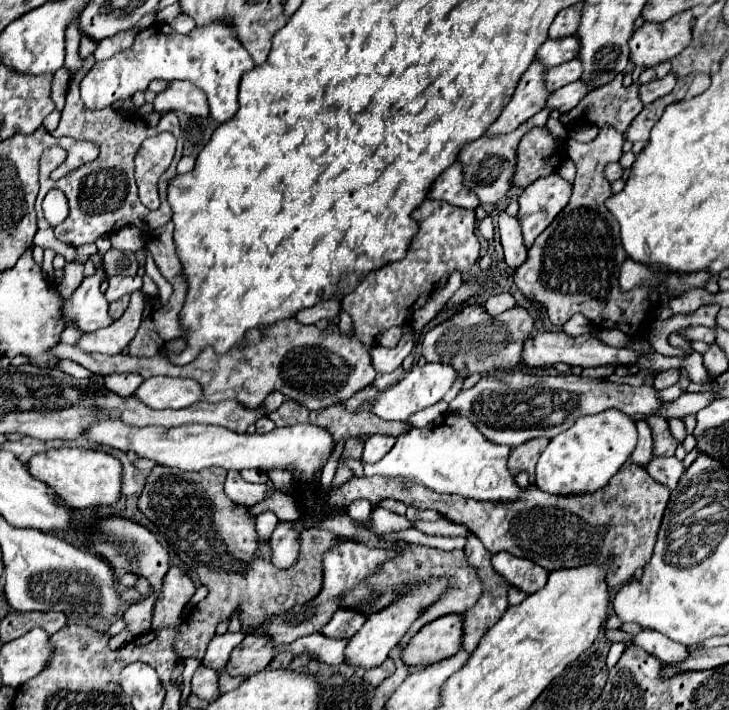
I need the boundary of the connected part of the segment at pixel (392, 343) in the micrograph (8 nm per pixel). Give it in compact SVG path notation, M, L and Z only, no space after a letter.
M392 327L392 329L384 331L384 335L380 337L378 345L382 345L382 347L396 347L398 341L400 341L400 337L402 337L402 331L404 331L402 327Z

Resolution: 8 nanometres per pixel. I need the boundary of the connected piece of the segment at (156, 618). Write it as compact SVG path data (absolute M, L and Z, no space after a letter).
M172 565L162 581L162 591L152 611L152 629L178 627L182 623L182 609L194 595L196 587L190 577L176 565Z

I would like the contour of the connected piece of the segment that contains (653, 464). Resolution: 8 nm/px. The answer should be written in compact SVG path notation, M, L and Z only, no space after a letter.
M652 457L652 461L646 465L646 471L658 483L664 483L668 489L676 489L684 473L684 465L676 457Z

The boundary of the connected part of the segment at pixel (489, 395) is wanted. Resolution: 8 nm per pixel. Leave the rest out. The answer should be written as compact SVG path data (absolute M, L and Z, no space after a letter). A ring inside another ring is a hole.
M496 371L484 375L474 387L462 389L450 403L450 411L468 417L486 439L516 447L534 437L556 437L574 425L578 417L596 415L606 409L618 409L626 415L652 415L662 401L650 385L616 385L608 379L588 379L576 375L528 375L522 371ZM540 389L540 395L536 395Z

